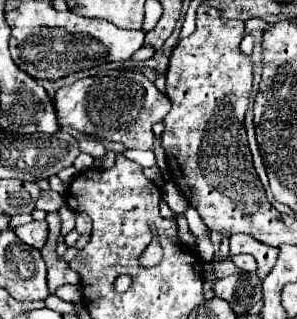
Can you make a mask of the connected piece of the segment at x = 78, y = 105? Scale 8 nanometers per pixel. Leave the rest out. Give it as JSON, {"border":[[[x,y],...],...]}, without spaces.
{"border":[[[110,70],[110,76],[94,76],[76,80],[56,92],[56,116],[62,128],[74,128],[82,134],[92,134],[100,140],[122,142],[126,148],[152,150],[152,124],[160,122],[168,110],[170,100],[154,82],[134,70]]]}

